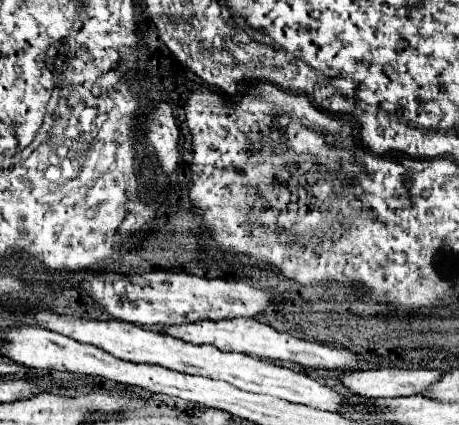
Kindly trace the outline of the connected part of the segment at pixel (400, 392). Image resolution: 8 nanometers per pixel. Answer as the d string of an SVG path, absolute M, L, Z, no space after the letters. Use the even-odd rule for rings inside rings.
M356 369L346 371L338 377L338 381L348 389L350 395L360 397L408 397L418 395L424 387L430 387L440 379L440 371L436 369Z

